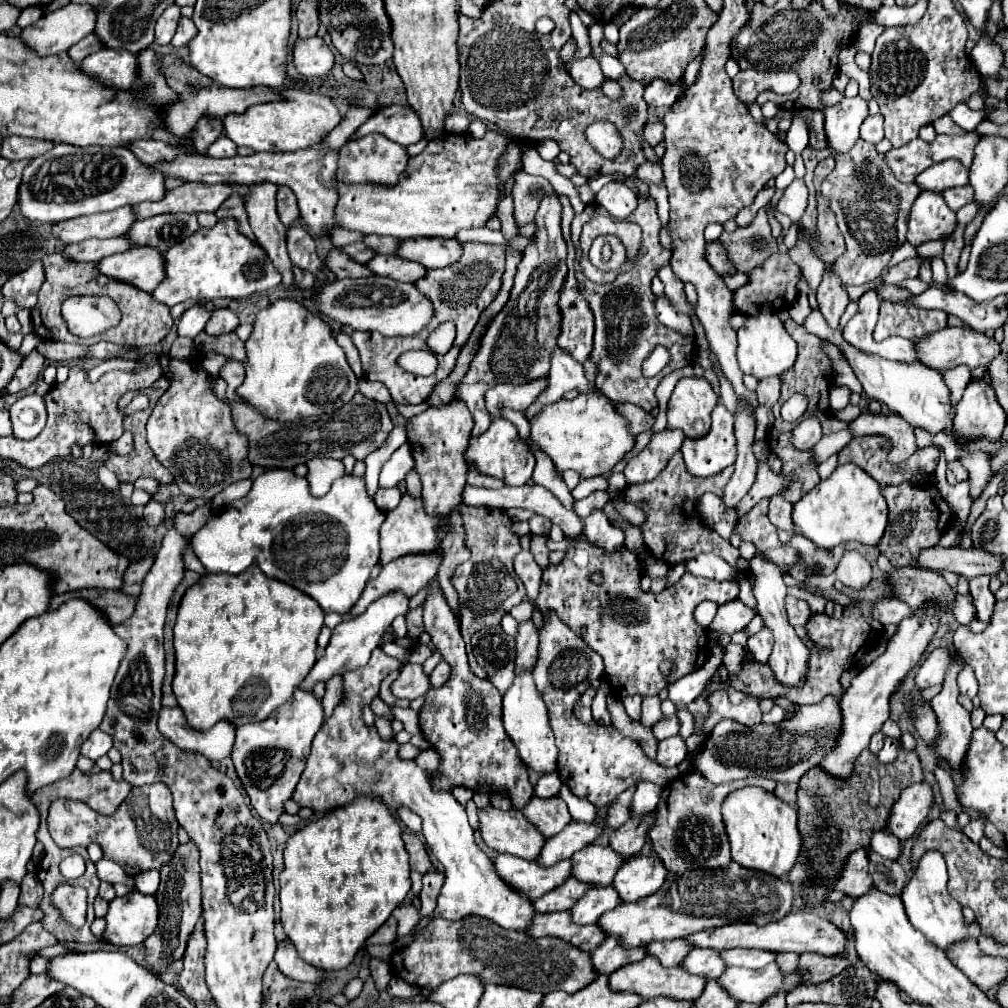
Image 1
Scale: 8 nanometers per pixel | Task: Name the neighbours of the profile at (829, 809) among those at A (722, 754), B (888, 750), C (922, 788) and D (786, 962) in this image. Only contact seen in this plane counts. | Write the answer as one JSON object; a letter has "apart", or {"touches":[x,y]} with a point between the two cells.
{"A":{"touches":[807,771]},"B":{"touches":[892,760]},"C":{"touches":[897,800]},"D":"apart"}

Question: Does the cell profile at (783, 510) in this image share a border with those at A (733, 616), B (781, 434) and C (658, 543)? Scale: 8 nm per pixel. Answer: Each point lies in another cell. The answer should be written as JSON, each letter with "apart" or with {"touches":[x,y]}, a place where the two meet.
{"A":"apart","B":{"touches":[785,499]},"C":"apart"}

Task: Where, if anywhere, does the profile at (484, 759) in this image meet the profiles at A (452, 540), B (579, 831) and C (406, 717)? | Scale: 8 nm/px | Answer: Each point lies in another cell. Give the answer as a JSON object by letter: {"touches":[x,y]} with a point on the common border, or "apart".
{"A":{"touches":[445,598]},"B":"apart","C":{"touches":[418,722]}}

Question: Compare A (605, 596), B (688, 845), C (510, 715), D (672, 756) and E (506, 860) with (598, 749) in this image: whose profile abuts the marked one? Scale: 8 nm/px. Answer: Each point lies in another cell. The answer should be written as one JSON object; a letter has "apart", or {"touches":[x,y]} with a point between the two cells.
{"A":{"touches":[581,638]},"B":{"touches":[670,780]},"C":{"touches":[548,719]},"D":{"touches":[663,765]},"E":"apart"}

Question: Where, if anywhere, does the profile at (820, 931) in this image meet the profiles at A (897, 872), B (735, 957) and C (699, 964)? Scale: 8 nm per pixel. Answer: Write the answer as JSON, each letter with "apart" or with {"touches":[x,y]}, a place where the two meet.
{"A":"apart","B":{"touches":[751,947]},"C":{"touches":[709,947]}}

